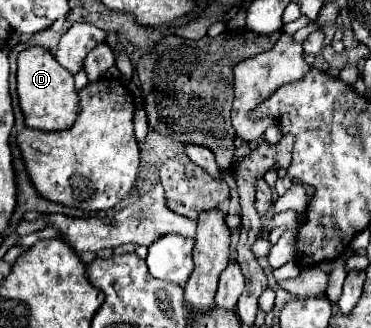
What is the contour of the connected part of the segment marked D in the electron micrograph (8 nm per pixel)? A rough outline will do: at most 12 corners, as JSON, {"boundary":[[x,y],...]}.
{"boundary":[[45,47],[17,59],[25,125],[61,131],[79,115],[73,75]]}

